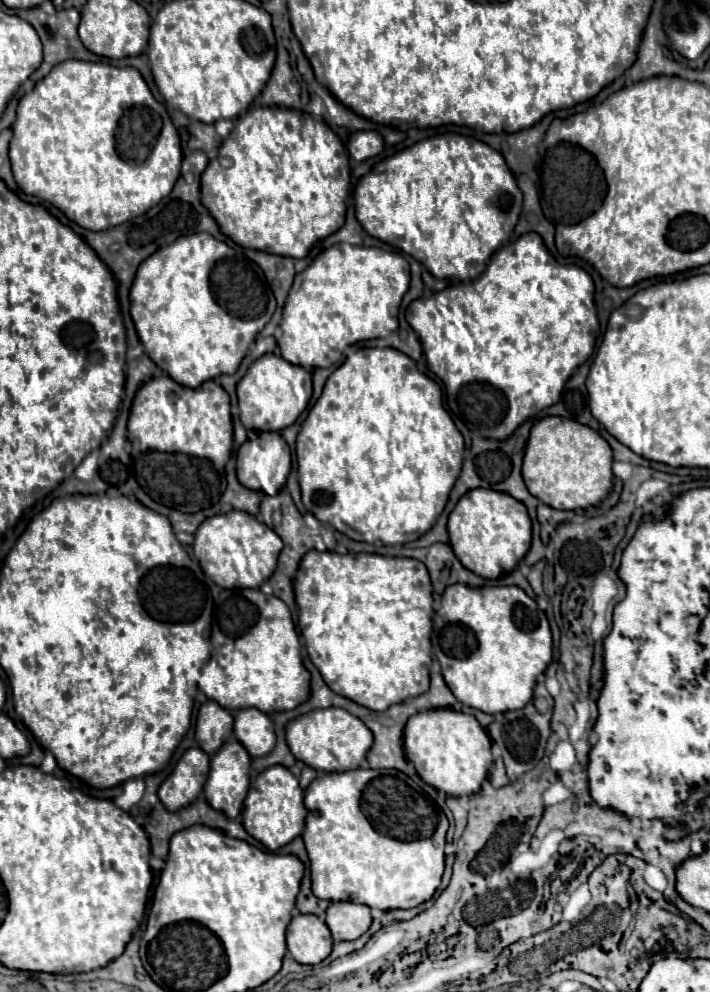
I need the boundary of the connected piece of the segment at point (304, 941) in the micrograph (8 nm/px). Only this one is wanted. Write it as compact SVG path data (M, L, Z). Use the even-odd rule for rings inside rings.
M300 913L292 917L286 931L286 943L290 955L304 965L316 965L332 951L330 929L316 915Z

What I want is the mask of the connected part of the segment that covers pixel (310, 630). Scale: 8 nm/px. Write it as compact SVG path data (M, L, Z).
M308 551L302 557L302 563L298 567L296 579L294 579L294 595L298 605L298 625L302 631L302 637L306 641L306 649L310 655L310 661L316 665L316 669L322 673L326 685L342 695L352 699L354 703L368 707L372 711L386 711L394 703L402 703L408 697L416 697L428 691L428 667L430 667L430 631L432 631L432 583L428 577L428 571L424 563L408 557L386 557L386 555L372 555L372 553L348 553L340 555L334 551Z

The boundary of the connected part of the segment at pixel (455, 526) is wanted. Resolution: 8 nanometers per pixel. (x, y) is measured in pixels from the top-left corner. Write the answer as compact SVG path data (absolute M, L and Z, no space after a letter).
M480 487L460 497L448 517L448 533L460 563L486 579L498 579L510 573L526 555L532 541L532 525L526 507L506 493Z

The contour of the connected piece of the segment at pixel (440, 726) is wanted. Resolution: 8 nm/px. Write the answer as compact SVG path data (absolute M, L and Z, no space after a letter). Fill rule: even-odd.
M430 709L418 713L408 719L404 729L404 751L406 757L410 755L418 775L434 789L454 797L472 795L480 789L492 765L490 745L492 741L476 717L454 709Z

